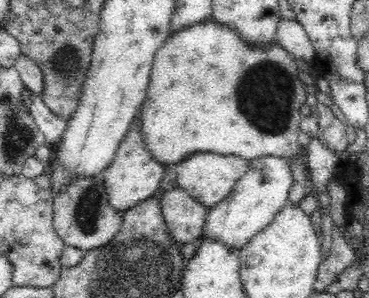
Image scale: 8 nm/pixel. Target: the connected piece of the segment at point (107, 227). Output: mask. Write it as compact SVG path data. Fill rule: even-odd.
M76 175L64 183L53 198L53 219L56 233L64 244L90 251L97 246L104 246L118 234L124 218L124 211L114 209L110 195L106 191L106 181L98 176Z

